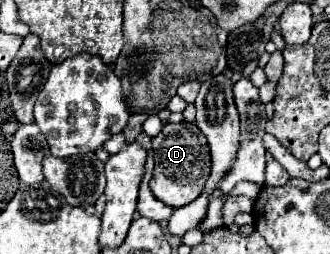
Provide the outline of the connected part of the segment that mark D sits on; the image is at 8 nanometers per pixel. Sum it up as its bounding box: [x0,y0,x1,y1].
[149,123,209,207]

